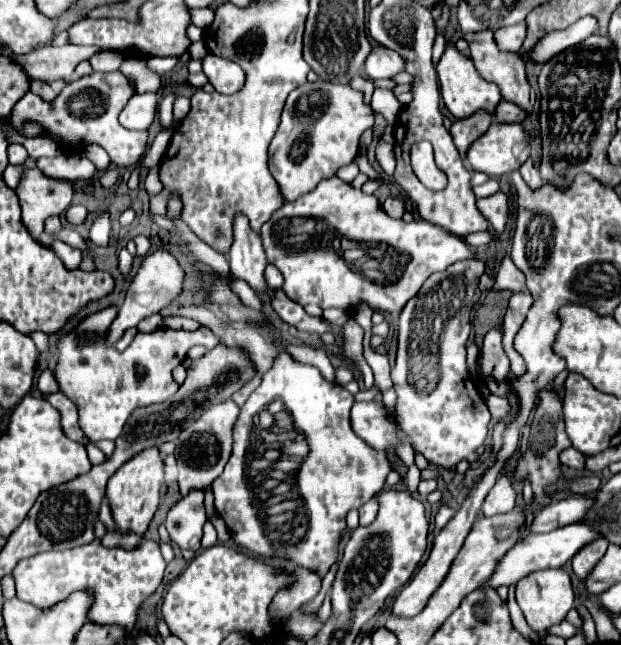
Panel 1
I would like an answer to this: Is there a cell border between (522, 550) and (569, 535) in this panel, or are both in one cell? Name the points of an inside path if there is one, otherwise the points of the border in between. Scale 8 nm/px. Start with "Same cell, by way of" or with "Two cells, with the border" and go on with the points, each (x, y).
Same cell, by way of (545, 549)

